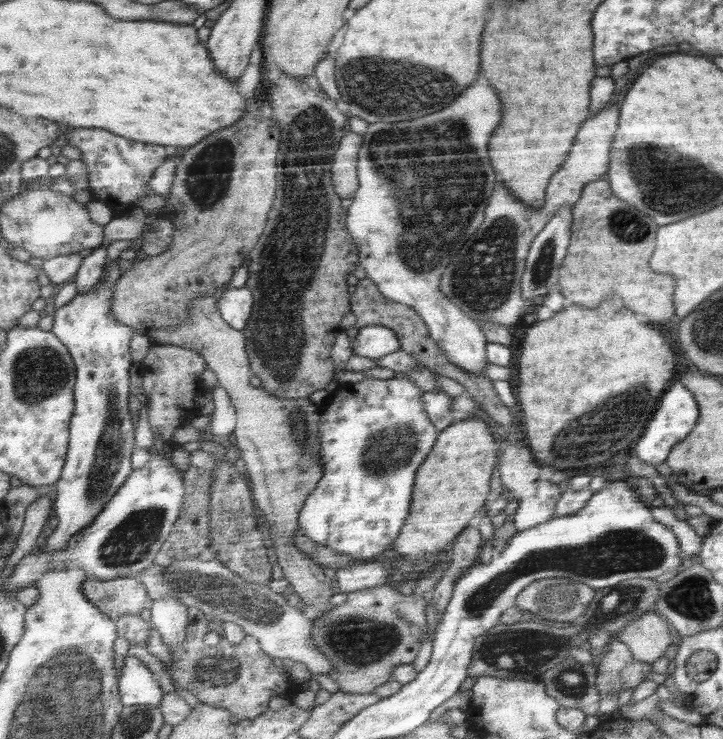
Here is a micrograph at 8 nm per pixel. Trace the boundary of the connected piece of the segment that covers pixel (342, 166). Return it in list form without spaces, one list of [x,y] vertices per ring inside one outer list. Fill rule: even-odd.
[[[350,131],[341,140],[337,154],[334,155],[333,181],[338,196],[351,198],[360,186],[357,176],[357,156],[360,154],[363,136]]]

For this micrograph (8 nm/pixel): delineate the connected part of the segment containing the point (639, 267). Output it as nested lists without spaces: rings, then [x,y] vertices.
[[[606,177],[587,184],[572,210],[574,244],[570,244],[570,256],[562,264],[560,292],[570,302],[588,308],[596,308],[608,294],[618,294],[626,300],[626,308],[646,314],[652,322],[674,316],[674,276],[656,276],[648,266],[658,230],[654,220],[644,214],[640,216],[634,206],[614,195]]]

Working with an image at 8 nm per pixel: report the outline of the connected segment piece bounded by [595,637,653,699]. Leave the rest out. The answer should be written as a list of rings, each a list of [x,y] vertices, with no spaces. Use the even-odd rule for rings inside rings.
[[[616,637],[610,641],[608,652],[601,658],[599,667],[597,668],[597,679],[595,682],[598,692],[602,697],[607,696],[607,694],[615,694],[620,696],[620,692],[628,688],[636,688],[640,682],[646,680],[646,676],[652,671],[652,663],[646,663],[635,659],[633,653],[631,652],[629,646],[618,640]]]

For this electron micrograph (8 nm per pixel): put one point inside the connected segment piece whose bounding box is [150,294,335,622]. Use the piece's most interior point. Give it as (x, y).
(278, 438)

